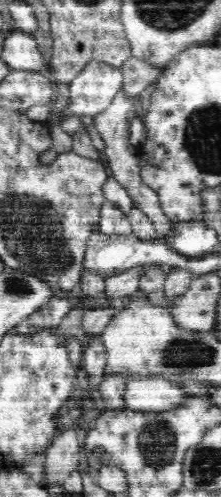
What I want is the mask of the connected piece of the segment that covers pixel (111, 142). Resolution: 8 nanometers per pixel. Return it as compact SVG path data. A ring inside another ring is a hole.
M121 89L120 93L111 101L110 107L105 109L104 113L93 117L92 125L95 126L95 129L105 142L103 153L105 153L105 157L107 157L107 165L109 165L109 169L111 169L110 175L113 176L114 179L117 179L117 182L129 193L134 207L140 209L153 222L155 231L161 239L165 239L172 235L173 221L163 212L157 191L154 191L142 181L142 177L140 176L140 159L137 156L138 148L133 147L129 140L129 123L133 121L133 119L138 118L133 106L137 98L138 97L133 98L133 96L127 96L127 94L123 92L123 89Z

